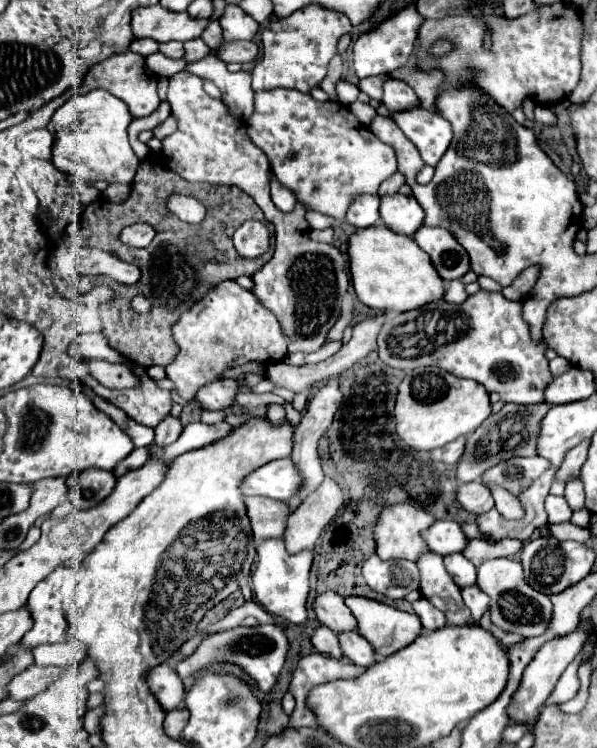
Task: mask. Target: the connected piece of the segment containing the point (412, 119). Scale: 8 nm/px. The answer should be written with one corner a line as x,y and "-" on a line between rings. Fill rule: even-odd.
425,108
407,110
403,114
393,114
395,124
403,134
417,146
425,164
435,166
453,140
453,130
447,120

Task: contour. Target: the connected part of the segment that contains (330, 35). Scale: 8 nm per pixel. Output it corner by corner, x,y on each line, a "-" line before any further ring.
305,6
289,18
271,20
261,34
263,58
253,68
253,90
287,86
311,92
325,78
329,62
337,54
337,40
347,32
351,32
349,18
339,12
323,10
321,6

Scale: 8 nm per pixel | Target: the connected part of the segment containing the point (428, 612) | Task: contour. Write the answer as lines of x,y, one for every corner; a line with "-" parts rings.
419,598
417,602
413,602
413,610
419,616
421,624
429,630
437,630
437,628
443,628
447,624
445,614
441,610
437,610
427,598

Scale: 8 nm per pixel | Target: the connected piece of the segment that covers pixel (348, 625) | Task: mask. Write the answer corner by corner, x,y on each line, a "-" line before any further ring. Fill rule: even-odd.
333,590
317,594
313,600
313,610
317,614
317,620
325,626
329,626
333,632
343,632
343,630
357,630
355,618
351,610
347,610
343,596
339,596

